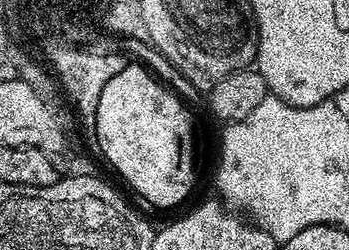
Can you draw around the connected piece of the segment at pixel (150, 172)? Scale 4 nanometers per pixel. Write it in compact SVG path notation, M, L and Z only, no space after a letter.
M129 65L122 69L111 81L105 85L101 92L101 99L97 106L96 115L96 137L98 139L97 147L103 150L105 158L111 162L111 167L144 199L147 203L152 203L155 207L175 207L191 191L191 182L195 179L195 135L191 132L191 119L187 116L184 100L176 95L170 87L164 85L156 76L152 75L146 67L142 65Z

